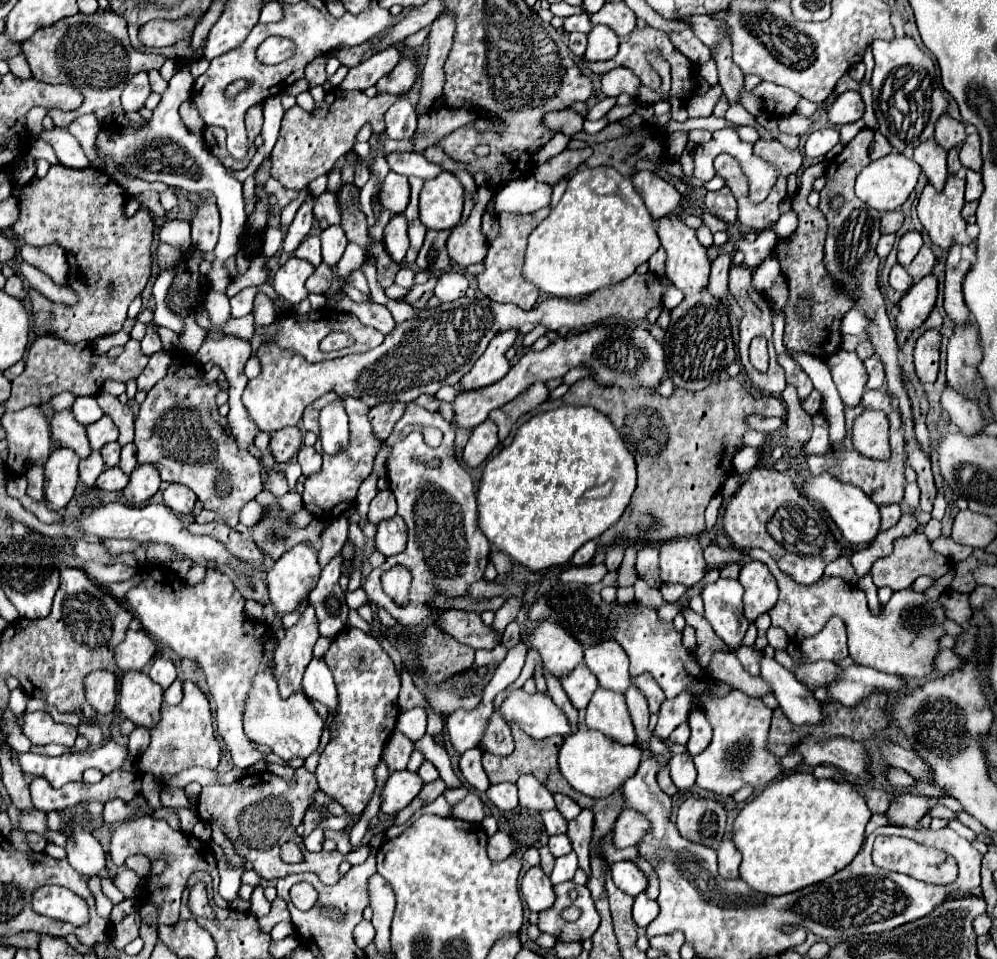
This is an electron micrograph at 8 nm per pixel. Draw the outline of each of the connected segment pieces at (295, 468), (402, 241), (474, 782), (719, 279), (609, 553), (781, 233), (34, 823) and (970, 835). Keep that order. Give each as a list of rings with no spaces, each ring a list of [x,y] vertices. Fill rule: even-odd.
[[[278,463],[276,469],[280,469],[280,471],[286,475],[291,493],[295,493],[296,481],[298,481],[298,477],[302,475],[302,473],[300,473],[300,465],[298,465],[298,463],[282,463],[282,465]]]
[[[392,215],[390,223],[384,229],[384,247],[392,261],[402,263],[406,257],[406,251],[410,247],[408,239],[408,221],[404,215]]]
[[[480,747],[470,749],[460,757],[460,771],[462,771],[464,779],[468,781],[468,785],[474,787],[476,791],[484,793],[490,787],[488,777],[482,769],[482,749]]]
[[[722,253],[718,259],[712,263],[712,273],[710,273],[710,293],[718,297],[720,301],[728,299],[728,269],[732,265],[732,255]]]
[[[612,545],[606,549],[606,567],[608,571],[616,571],[618,565],[622,563],[622,557],[624,557],[624,545]]]
[[[791,209],[789,212],[785,213],[784,216],[780,216],[775,225],[775,233],[778,238],[788,238],[795,232],[797,225],[797,215],[794,210]]]
[[[32,811],[30,817],[24,817],[20,815],[20,825],[28,825],[28,831],[34,831],[34,833],[40,833],[46,837],[48,833],[48,825],[46,825],[46,815],[40,813],[40,811]]]
[[[950,819],[950,821],[948,821],[948,827],[950,827],[950,829],[954,829],[954,831],[956,831],[960,837],[968,839],[970,843],[978,839],[978,835],[976,835],[976,833],[974,833],[970,827],[966,827],[964,823],[960,823],[960,821],[956,821],[956,819]]]

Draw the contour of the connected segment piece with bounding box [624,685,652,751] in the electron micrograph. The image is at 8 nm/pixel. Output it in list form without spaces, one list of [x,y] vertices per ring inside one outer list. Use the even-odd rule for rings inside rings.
[[[632,685],[626,693],[626,703],[628,703],[628,709],[630,709],[630,717],[632,717],[632,723],[636,727],[636,735],[638,735],[638,747],[642,751],[648,749],[648,741],[652,737],[652,731],[648,729],[648,717],[650,717],[650,711],[648,711],[648,703],[644,701],[644,695]]]

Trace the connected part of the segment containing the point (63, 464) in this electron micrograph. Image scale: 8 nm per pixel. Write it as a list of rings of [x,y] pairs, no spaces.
[[[54,449],[50,459],[46,461],[46,483],[44,497],[50,509],[58,511],[68,505],[78,485],[78,463],[80,457],[72,449]]]

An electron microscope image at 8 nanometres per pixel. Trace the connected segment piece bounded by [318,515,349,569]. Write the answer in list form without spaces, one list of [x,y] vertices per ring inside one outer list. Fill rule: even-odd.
[[[340,515],[331,522],[322,535],[322,547],[318,552],[318,562],[323,569],[340,551],[348,538],[349,524],[348,519]]]

